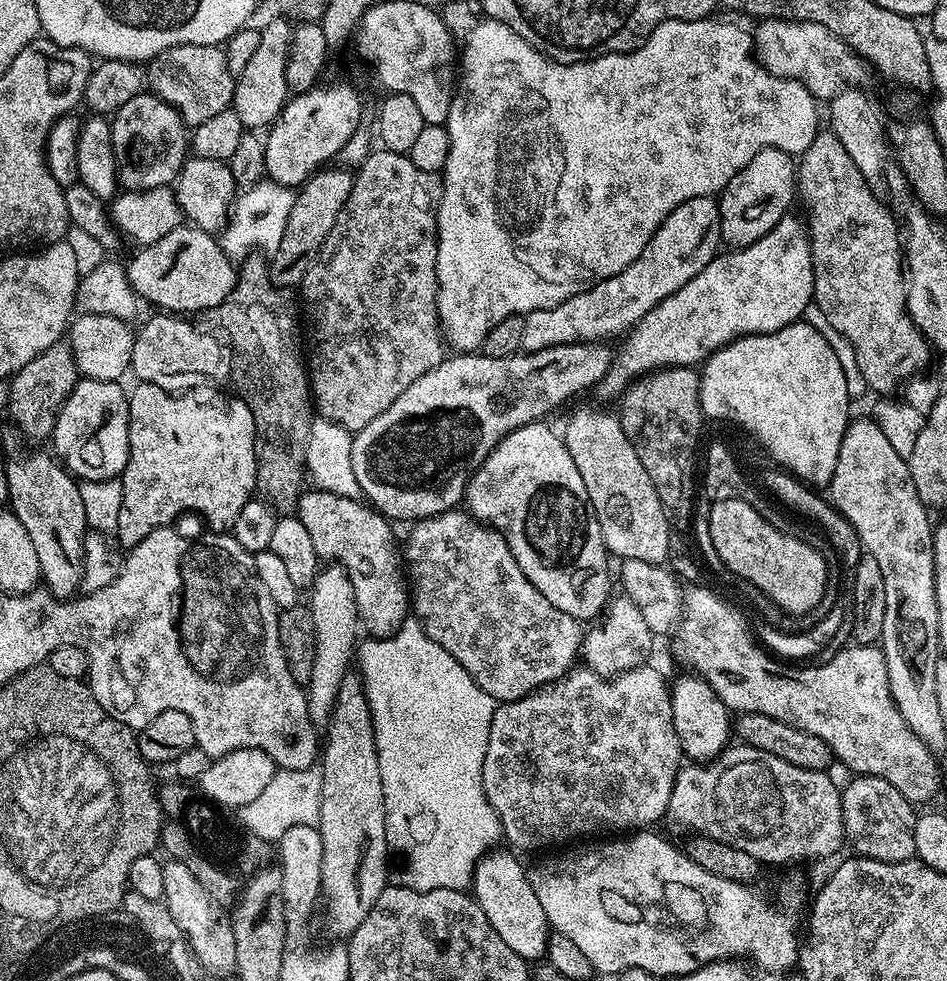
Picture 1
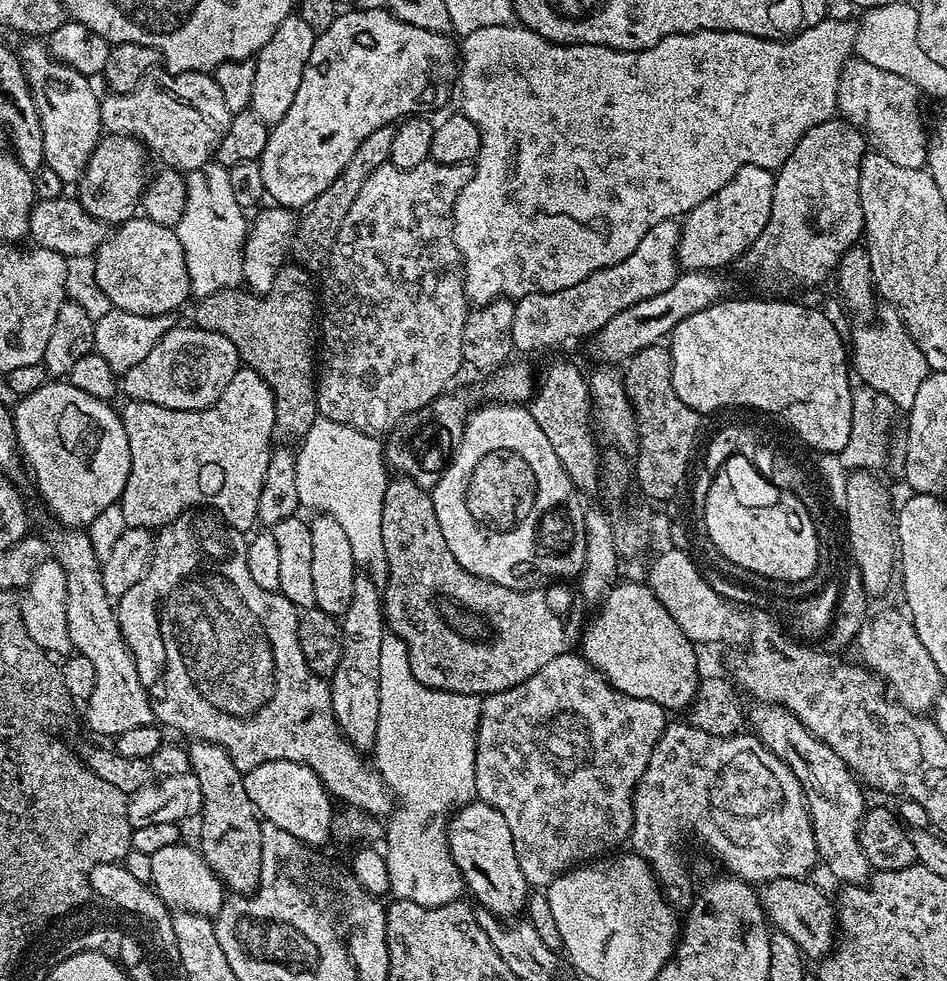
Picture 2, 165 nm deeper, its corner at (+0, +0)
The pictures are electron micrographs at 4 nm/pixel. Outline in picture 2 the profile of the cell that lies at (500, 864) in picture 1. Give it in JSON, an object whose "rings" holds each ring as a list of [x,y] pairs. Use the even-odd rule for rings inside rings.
{"rings":[[[479,798],[460,805],[448,821],[448,849],[464,879],[465,889],[470,896],[472,892],[471,899],[479,907],[501,918],[516,918],[525,911],[530,885],[522,874],[522,866],[518,866],[510,826],[494,806]]]}

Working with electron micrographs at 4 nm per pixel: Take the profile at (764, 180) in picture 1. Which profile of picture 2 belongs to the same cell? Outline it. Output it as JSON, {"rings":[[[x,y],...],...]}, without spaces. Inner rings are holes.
{"rings":[[[747,164],[718,190],[718,194],[710,194],[706,202],[698,202],[694,210],[690,210],[683,217],[680,224],[680,241],[676,258],[681,269],[689,272],[706,272],[709,270],[724,270],[731,260],[739,261],[748,247],[766,230],[766,222],[770,222],[770,206],[774,202],[774,186],[776,177],[773,169],[763,168],[757,164]]]}

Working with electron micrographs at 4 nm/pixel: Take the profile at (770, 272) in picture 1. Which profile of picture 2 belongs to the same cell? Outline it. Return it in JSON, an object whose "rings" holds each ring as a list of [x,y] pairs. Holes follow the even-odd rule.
{"rings":[[[833,118],[822,122],[818,126],[804,132],[804,137],[798,142],[798,146],[786,158],[786,162],[781,164],[775,173],[776,185],[774,186],[774,202],[770,206],[770,222],[766,222],[766,230],[758,234],[758,238],[748,247],[748,251],[742,257],[742,264],[745,264],[752,272],[757,272],[764,280],[777,280],[780,284],[785,284],[788,288],[812,288],[815,284],[820,284],[824,279],[831,277],[835,273],[836,267],[840,265],[840,259],[843,258],[851,248],[857,247],[864,231],[864,211],[860,201],[860,167],[866,155],[864,148],[866,136],[859,128],[855,128],[843,118]]]}

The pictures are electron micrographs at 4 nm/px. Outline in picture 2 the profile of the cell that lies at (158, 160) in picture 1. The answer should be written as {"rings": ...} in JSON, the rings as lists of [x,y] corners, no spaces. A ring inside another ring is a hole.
{"rings":[[[105,135],[100,145],[90,154],[90,162],[78,181],[80,204],[93,216],[108,226],[119,226],[133,219],[141,207],[148,188],[150,153],[141,140],[133,136]]]}

